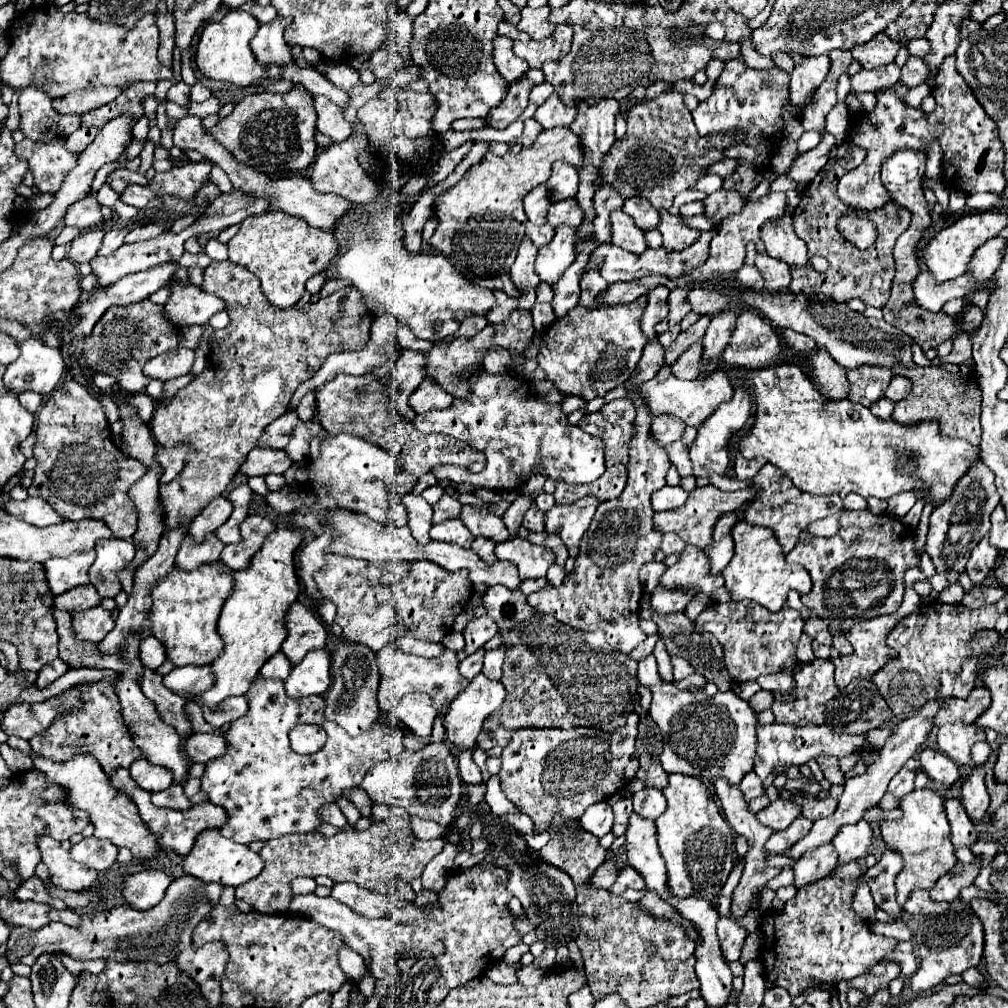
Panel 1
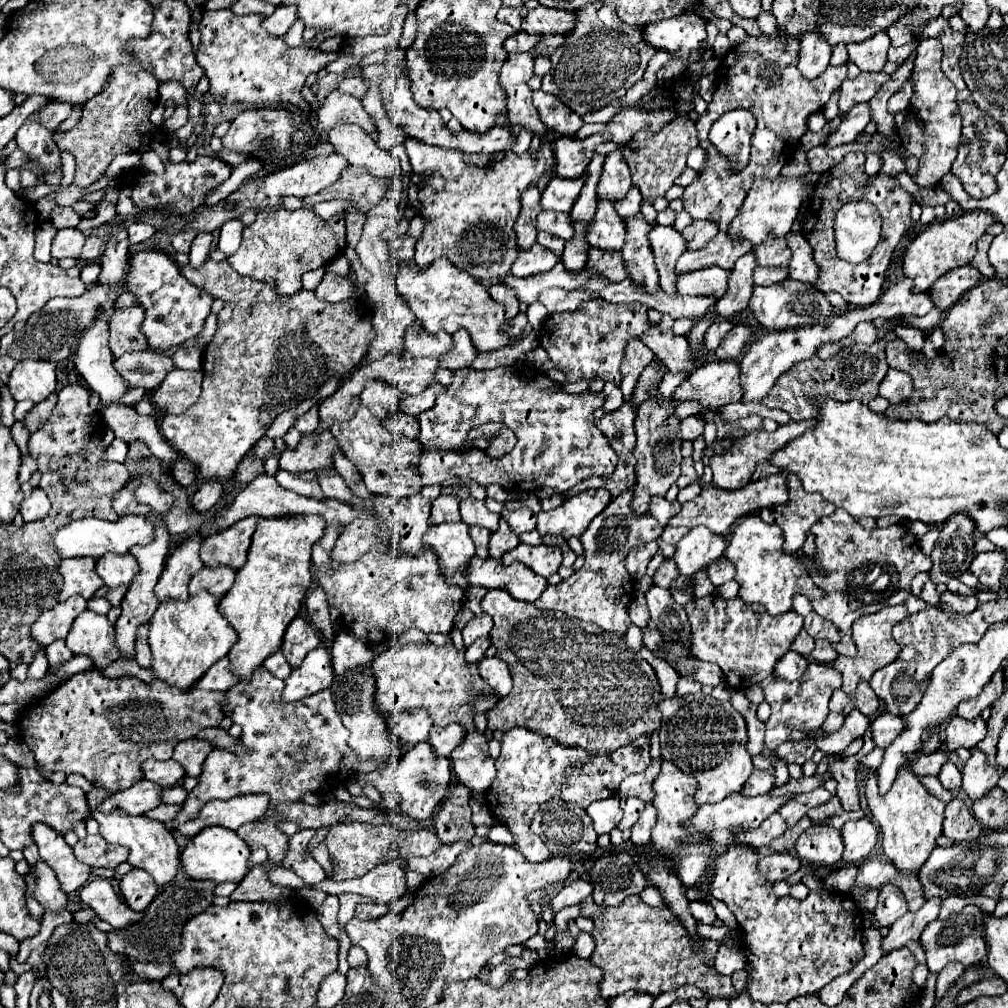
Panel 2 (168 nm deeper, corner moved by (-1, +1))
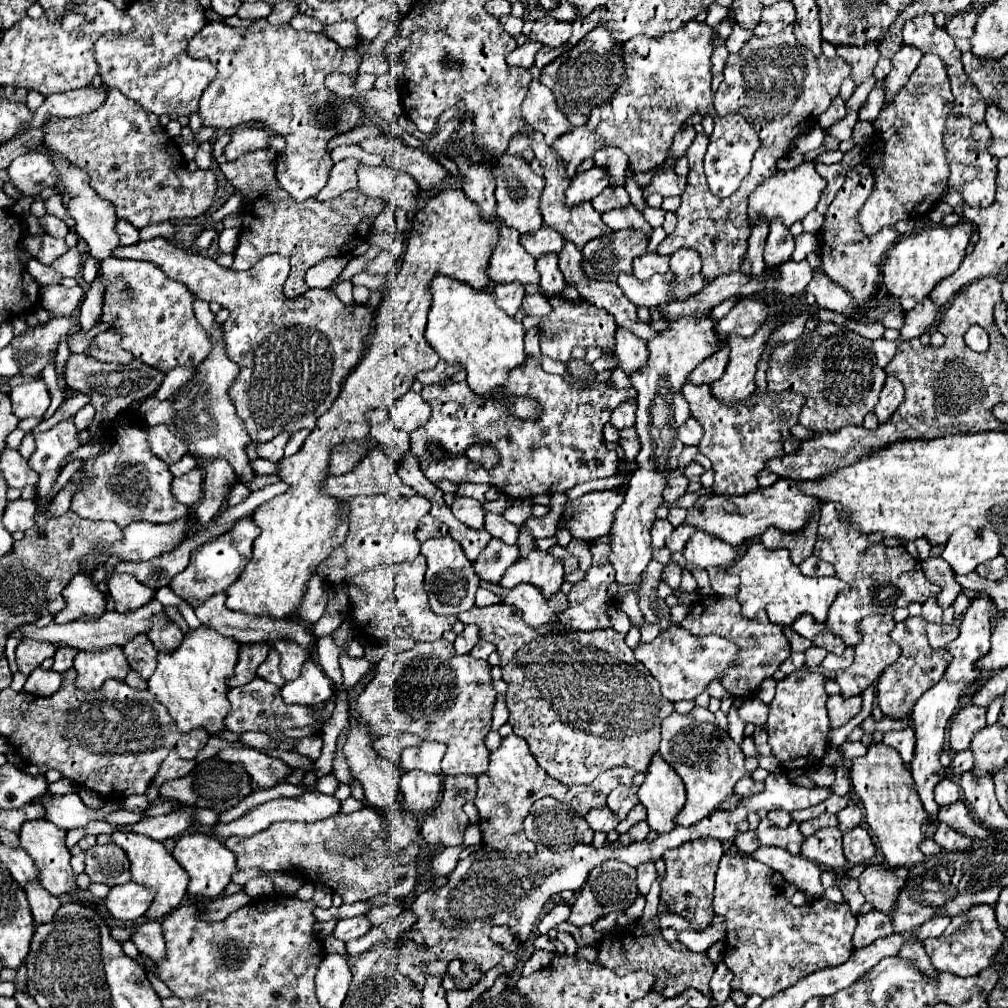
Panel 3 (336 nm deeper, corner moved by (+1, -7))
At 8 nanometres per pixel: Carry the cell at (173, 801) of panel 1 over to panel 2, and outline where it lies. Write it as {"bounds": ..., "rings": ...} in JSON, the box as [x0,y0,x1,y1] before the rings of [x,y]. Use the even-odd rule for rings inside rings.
{"bounds":[99,779,161,815],"rings":[[[143,779],[125,791],[117,791],[115,797],[109,797],[107,801],[103,801],[103,805],[99,805],[99,811],[111,813],[111,809],[119,807],[129,815],[143,815],[145,811],[161,805],[159,795],[161,795],[161,787]]]}

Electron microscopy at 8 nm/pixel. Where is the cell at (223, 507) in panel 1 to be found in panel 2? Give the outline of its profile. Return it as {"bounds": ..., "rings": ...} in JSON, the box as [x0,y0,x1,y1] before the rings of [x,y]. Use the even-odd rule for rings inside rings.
{"bounds":[155,539,203,603],"rings":[[[189,539],[181,547],[175,547],[173,553],[167,557],[167,565],[159,577],[159,583],[155,585],[155,595],[159,597],[159,603],[177,599],[187,601],[187,585],[191,577],[195,575],[195,569],[201,569],[203,563],[199,559],[201,541]]]}

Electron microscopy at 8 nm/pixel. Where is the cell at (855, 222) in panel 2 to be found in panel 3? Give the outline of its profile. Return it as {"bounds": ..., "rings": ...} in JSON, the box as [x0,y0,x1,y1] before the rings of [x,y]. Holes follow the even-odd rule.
{"bounds":[857,53,953,237],"rings":[[[925,53],[895,97],[889,109],[881,111],[881,117],[873,123],[875,143],[873,147],[885,155],[883,165],[875,167],[869,157],[861,163],[873,167],[875,191],[857,213],[861,231],[869,237],[885,225],[895,225],[903,219],[921,219],[929,209],[941,201],[949,181],[949,159],[945,151],[943,131],[949,113],[953,111],[953,93],[947,79],[947,69],[937,55]]]}

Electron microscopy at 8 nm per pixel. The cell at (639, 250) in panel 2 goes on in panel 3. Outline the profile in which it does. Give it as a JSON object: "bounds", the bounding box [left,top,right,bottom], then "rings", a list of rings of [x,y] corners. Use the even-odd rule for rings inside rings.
{"bounds":[603,205,653,237],"rings":[[[629,205],[629,209],[617,209],[613,213],[603,213],[603,221],[611,227],[611,229],[637,229],[641,233],[645,233],[647,237],[651,237],[653,233],[653,227],[643,219],[643,215],[633,207]]]}

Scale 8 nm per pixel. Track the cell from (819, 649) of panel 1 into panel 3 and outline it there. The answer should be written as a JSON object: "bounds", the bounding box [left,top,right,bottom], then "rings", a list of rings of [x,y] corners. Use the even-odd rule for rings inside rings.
{"bounds":[805,647,827,669],"rings":[[[811,647],[811,649],[805,653],[805,665],[807,665],[809,669],[817,669],[817,667],[821,665],[821,661],[825,659],[825,655],[827,655],[825,649],[821,649],[821,647]]]}

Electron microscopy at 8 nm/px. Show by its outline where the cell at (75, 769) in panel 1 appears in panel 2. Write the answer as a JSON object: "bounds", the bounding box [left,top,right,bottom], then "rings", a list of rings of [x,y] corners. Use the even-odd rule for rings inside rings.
{"bounds":[87,787,179,887],"rings":[[[93,787],[93,791],[87,795],[87,801],[93,809],[93,819],[99,823],[99,833],[103,839],[107,839],[109,843],[117,843],[129,849],[129,857],[131,857],[131,865],[137,869],[147,871],[149,875],[153,875],[157,887],[165,887],[171,881],[175,881],[177,871],[179,871],[179,847],[171,835],[171,831],[165,829],[165,825],[161,821],[153,821],[147,819],[143,815],[127,815],[123,811],[115,811],[115,813],[99,813],[97,805],[103,803],[109,795],[113,795],[111,791]]]}

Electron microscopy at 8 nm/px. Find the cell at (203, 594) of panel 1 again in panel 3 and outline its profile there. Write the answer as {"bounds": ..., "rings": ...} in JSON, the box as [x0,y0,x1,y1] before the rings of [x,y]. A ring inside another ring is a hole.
{"bounds":[147,625,239,735],"rings":[[[201,625],[185,633],[181,645],[173,651],[161,651],[157,657],[157,669],[147,679],[149,691],[163,701],[169,709],[169,715],[177,723],[179,731],[191,731],[195,727],[205,727],[211,735],[217,735],[225,729],[223,719],[229,713],[229,701],[225,685],[225,677],[233,673],[233,665],[237,663],[239,643],[231,637],[217,633],[215,629]]]}

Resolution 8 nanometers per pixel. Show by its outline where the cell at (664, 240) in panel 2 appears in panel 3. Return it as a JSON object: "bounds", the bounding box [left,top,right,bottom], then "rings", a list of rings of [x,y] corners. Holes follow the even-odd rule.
{"bounds":[633,251,669,279],"rings":[[[647,251],[645,255],[633,259],[633,275],[637,279],[649,279],[655,273],[667,273],[669,271],[669,257],[659,255],[657,251]]]}

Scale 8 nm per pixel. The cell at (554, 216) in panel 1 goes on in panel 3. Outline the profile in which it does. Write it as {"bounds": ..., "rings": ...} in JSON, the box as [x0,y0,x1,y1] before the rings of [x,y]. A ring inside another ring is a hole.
{"bounds":[521,227,565,257],"rings":[[[541,227],[537,233],[521,235],[521,243],[533,257],[539,257],[541,253],[561,253],[565,239],[551,227]]]}

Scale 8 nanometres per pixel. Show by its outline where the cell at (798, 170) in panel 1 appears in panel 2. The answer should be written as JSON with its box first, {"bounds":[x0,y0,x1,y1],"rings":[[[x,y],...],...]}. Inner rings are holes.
{"bounds":[827,103,871,147],"rings":[[[867,103],[853,105],[853,109],[841,121],[841,127],[829,137],[827,147],[835,147],[835,145],[841,145],[841,143],[855,141],[855,137],[865,129],[865,125],[869,121],[871,121],[871,107]]]}

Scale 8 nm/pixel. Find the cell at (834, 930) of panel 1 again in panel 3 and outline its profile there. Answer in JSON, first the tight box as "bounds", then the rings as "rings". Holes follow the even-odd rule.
{"bounds":[713,845,857,999],"rings":[[[735,845],[719,861],[717,881],[715,881],[715,901],[713,909],[717,915],[725,917],[727,925],[727,949],[725,965],[733,971],[733,989],[743,991],[745,995],[759,995],[763,999],[773,997],[775,993],[795,985],[801,977],[829,967],[845,963],[853,953],[853,931],[857,919],[853,917],[847,903],[831,903],[827,899],[813,899],[801,907],[791,905],[783,891],[771,883],[771,871],[761,861],[745,857]]]}

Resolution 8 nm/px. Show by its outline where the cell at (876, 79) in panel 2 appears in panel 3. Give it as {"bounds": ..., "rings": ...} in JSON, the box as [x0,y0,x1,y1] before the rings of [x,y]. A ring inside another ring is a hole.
{"bounds":[819,95,847,129],"rings":[[[837,95],[837,97],[831,101],[831,107],[819,117],[819,125],[821,125],[823,129],[827,129],[827,127],[835,125],[837,121],[841,121],[845,115],[847,115],[847,101]]]}

